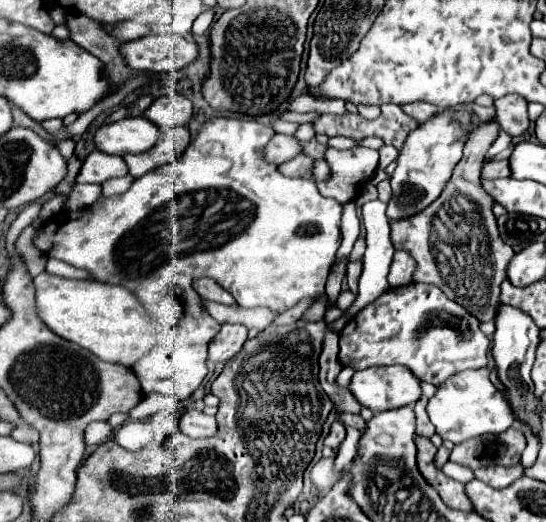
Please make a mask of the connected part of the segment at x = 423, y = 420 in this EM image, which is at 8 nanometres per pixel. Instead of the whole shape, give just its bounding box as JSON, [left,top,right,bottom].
[415,398,435,438]

